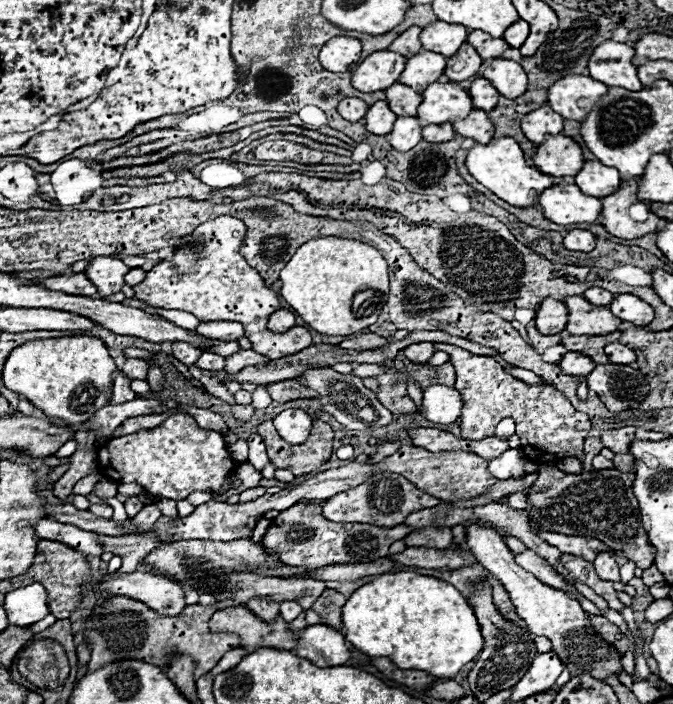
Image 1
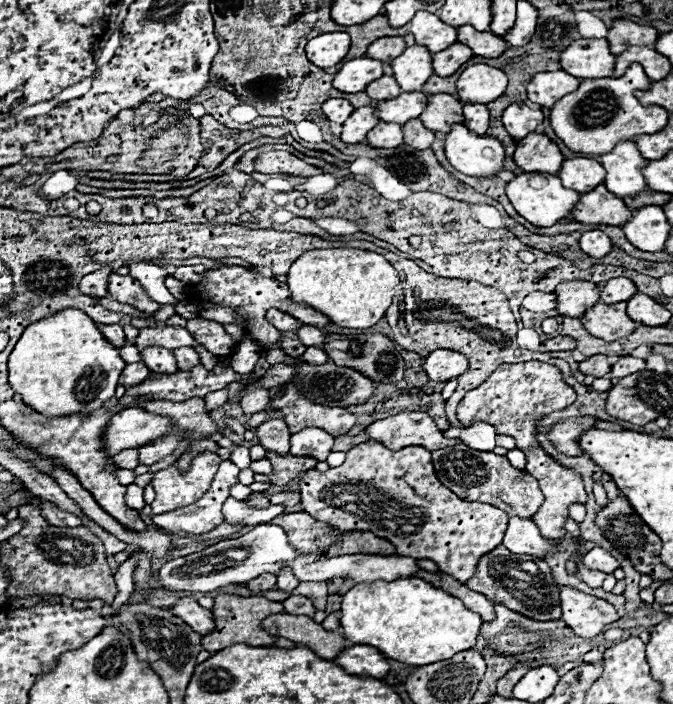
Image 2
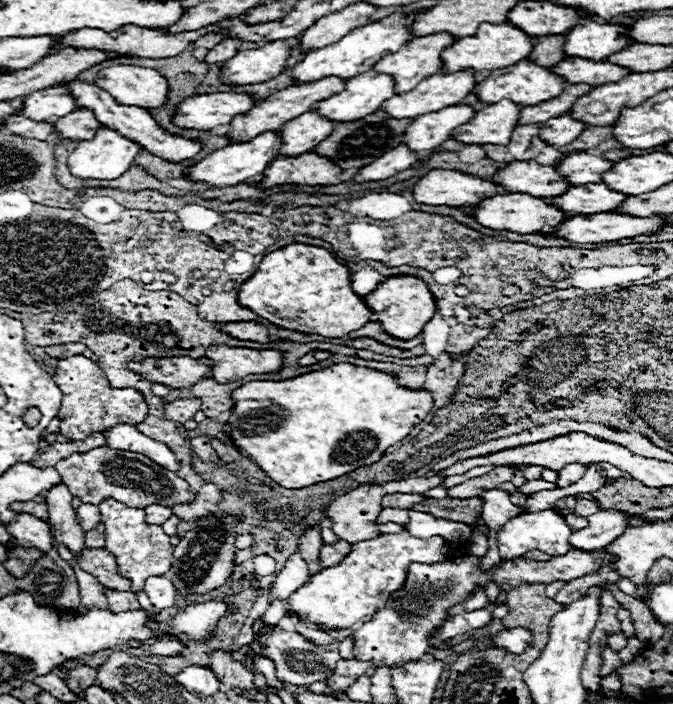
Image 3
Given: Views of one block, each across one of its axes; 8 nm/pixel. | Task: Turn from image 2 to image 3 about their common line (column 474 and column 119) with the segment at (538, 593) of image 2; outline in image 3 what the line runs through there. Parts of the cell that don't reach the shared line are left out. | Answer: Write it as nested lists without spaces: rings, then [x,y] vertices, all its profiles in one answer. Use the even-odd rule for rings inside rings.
[[[84,548],[78,564],[82,570],[90,572],[104,588],[110,588],[110,590],[132,588],[132,582],[118,574],[116,558],[106,548]]]

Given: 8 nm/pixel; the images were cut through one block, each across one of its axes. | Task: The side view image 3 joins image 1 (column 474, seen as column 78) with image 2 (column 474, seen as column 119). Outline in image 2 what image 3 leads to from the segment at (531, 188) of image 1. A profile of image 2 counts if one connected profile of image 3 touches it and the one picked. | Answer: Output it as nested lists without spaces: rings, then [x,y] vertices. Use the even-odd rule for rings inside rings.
[[[454,124],[446,134],[444,150],[448,162],[466,176],[488,178],[504,170],[504,146],[490,136],[478,136],[464,124]]]

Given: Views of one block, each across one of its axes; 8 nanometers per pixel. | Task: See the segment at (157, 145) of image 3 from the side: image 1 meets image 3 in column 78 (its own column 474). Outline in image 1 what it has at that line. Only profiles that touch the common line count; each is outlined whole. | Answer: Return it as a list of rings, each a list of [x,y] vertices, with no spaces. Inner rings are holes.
[[[478,78],[472,82],[472,86],[468,88],[468,94],[474,102],[474,108],[478,110],[484,110],[484,112],[492,112],[500,94],[498,90],[490,84],[490,82],[484,82],[484,78]]]

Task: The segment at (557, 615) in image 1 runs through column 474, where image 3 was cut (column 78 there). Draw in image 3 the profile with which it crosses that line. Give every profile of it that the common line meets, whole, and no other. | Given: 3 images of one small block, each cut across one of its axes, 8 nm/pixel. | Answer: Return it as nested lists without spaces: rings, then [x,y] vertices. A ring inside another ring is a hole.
[[[66,484],[54,486],[48,494],[44,494],[48,504],[48,522],[52,526],[52,536],[56,544],[66,546],[74,556],[80,556],[80,550],[84,550],[84,530],[80,528],[74,508],[72,508],[72,494],[66,488]]]

